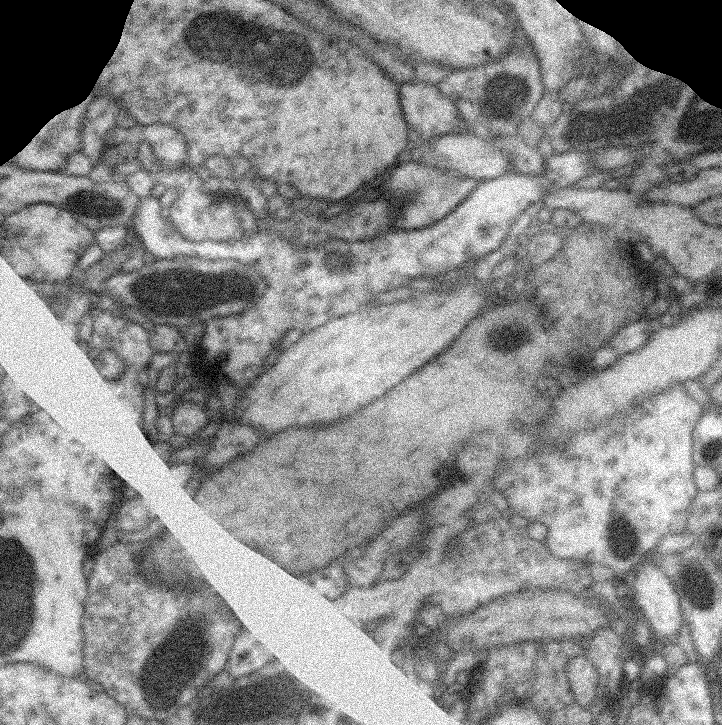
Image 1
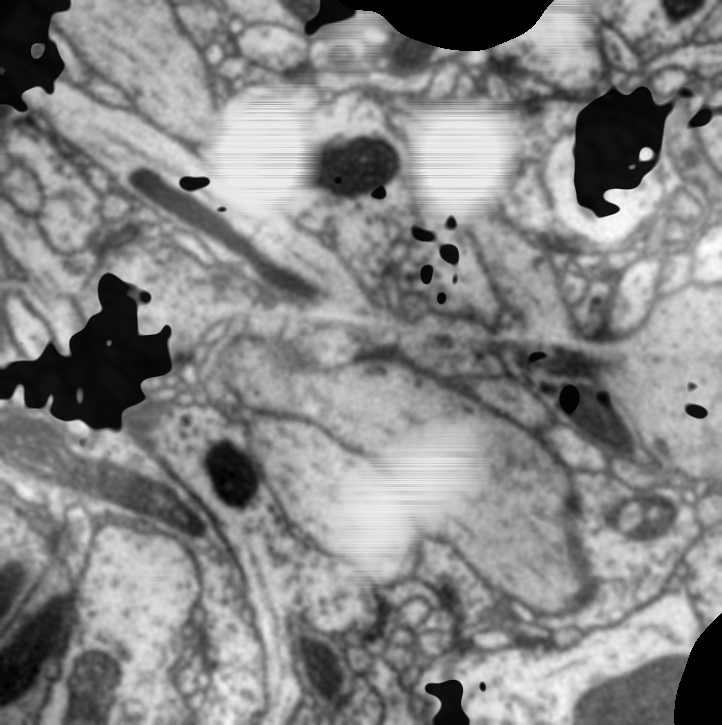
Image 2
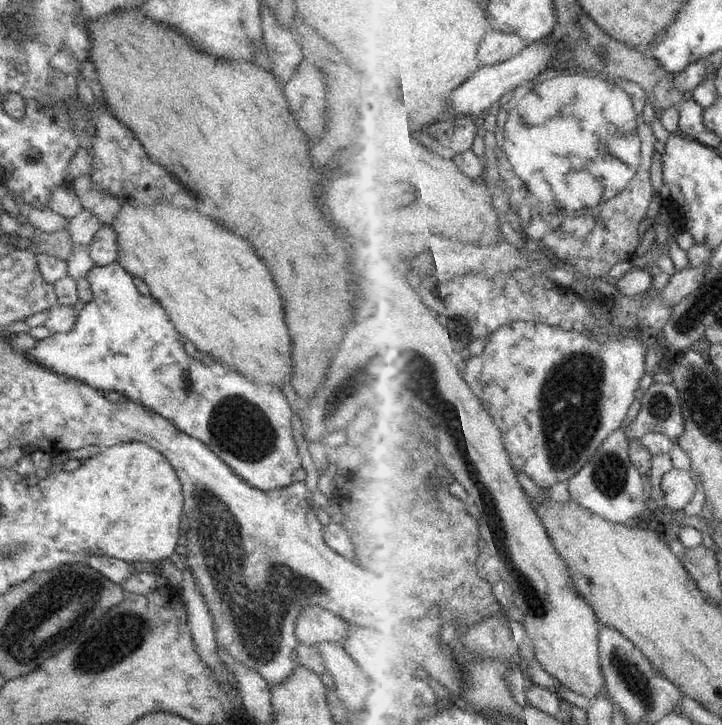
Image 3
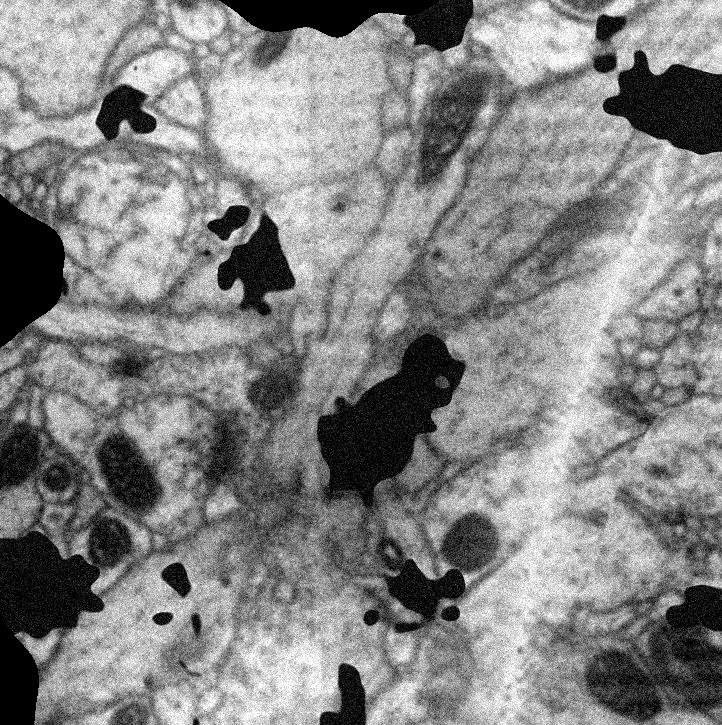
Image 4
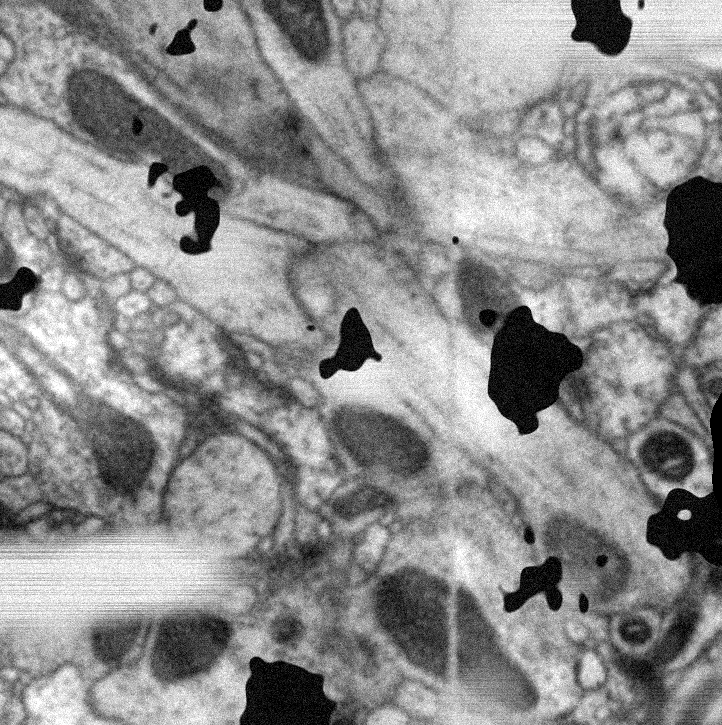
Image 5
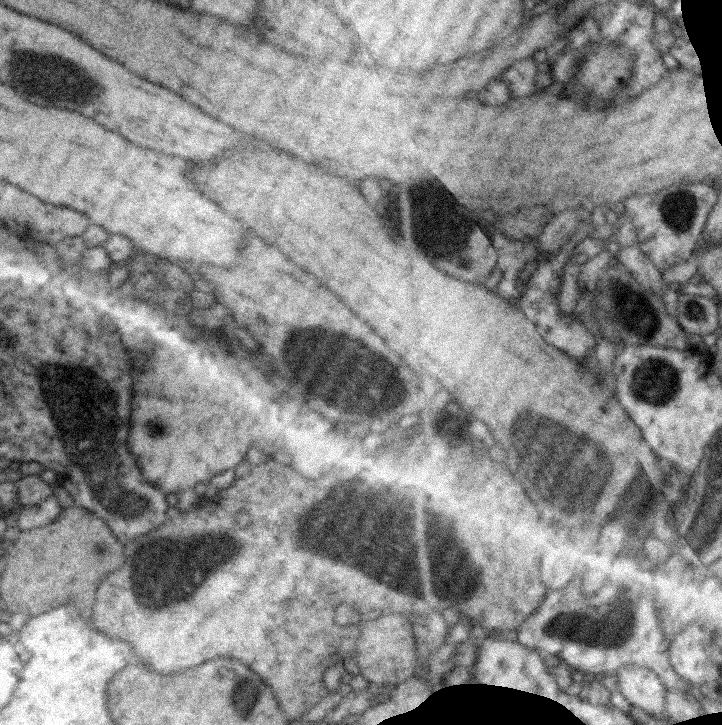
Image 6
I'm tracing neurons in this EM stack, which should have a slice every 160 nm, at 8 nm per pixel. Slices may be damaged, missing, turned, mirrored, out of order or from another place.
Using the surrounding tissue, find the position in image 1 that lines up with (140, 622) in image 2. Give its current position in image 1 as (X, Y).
(307, 132)

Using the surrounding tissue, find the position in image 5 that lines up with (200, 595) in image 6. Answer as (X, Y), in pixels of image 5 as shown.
(226, 658)

